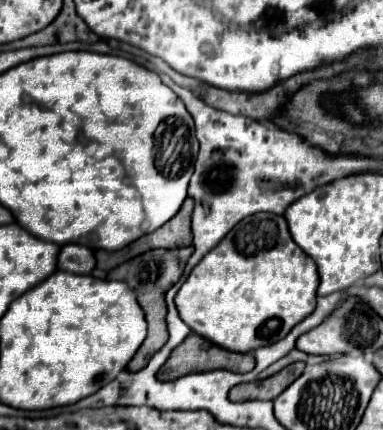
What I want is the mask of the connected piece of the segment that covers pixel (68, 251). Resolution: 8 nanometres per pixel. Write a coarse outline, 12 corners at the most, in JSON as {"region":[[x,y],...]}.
{"region":[[62,245],[58,271],[90,275],[94,253],[84,245]]}

